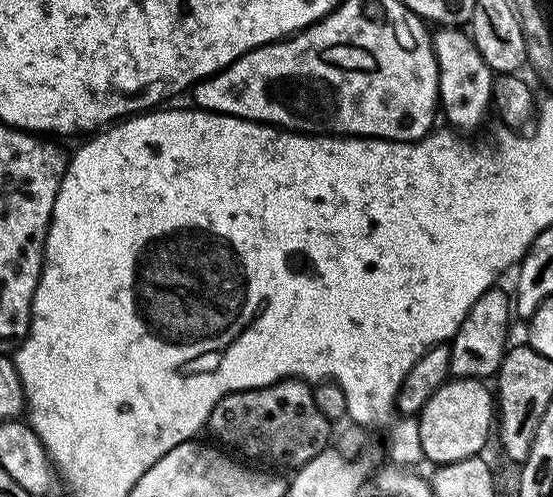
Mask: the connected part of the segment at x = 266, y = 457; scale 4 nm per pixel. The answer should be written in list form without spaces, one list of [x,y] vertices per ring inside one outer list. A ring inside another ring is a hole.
[[[296,378],[223,396],[223,400],[215,404],[207,423],[207,430],[218,438],[216,441],[222,447],[238,455],[246,454],[241,456],[254,458],[249,460],[257,464],[274,462],[290,468],[307,464],[330,445],[329,427],[331,421],[315,404],[313,386]]]

